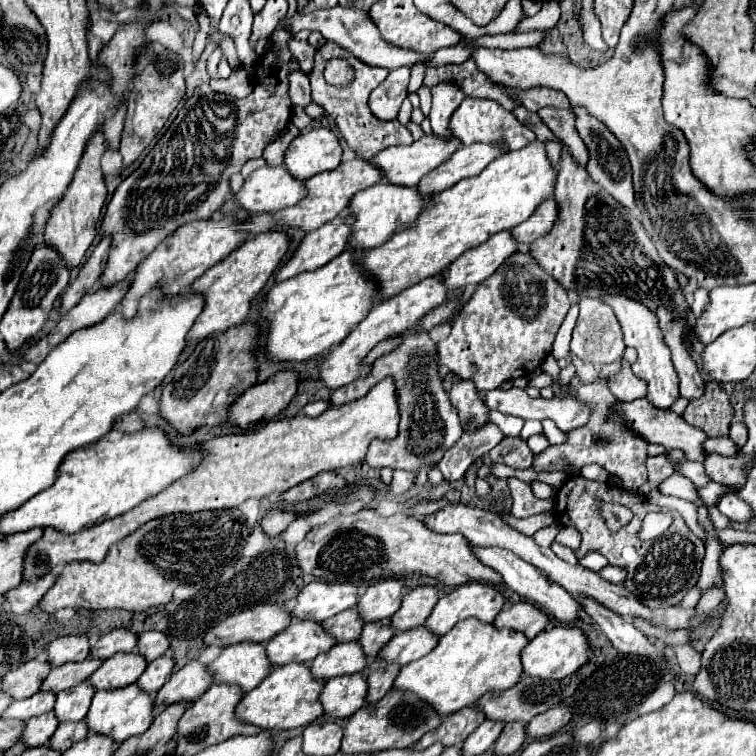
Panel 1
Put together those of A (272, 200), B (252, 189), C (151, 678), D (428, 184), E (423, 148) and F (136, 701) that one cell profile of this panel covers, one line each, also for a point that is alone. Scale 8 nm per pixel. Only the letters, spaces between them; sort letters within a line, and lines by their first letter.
A B
C
D
E
F

